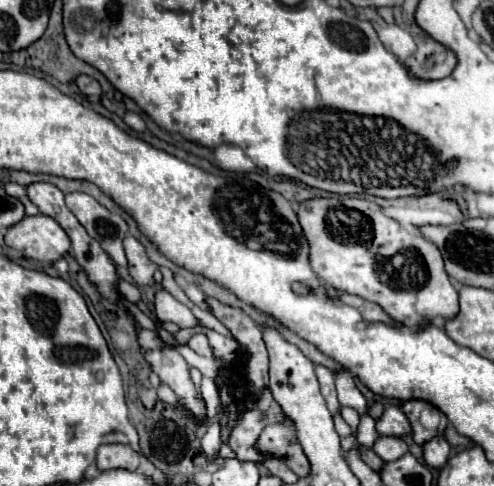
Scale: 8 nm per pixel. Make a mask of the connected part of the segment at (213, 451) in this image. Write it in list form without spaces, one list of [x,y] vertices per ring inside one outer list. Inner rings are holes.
[[[212,422],[208,426],[204,438],[202,438],[202,448],[204,448],[204,452],[208,454],[210,460],[214,460],[216,454],[218,454],[218,448],[220,448],[220,430],[222,430],[220,422]]]

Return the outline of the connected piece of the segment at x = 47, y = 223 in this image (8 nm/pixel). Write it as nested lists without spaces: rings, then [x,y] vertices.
[[[44,214],[26,216],[4,234],[10,248],[38,262],[56,262],[70,250],[70,238],[62,226]]]

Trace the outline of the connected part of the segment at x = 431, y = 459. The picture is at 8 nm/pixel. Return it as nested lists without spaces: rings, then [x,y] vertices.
[[[442,436],[424,444],[424,460],[432,468],[442,468],[448,460],[448,454],[450,454],[450,444]]]

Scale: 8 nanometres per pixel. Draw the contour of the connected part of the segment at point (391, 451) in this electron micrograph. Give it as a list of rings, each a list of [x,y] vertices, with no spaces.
[[[380,436],[372,450],[384,460],[384,462],[392,462],[392,460],[398,460],[400,456],[404,456],[408,452],[408,446],[402,438],[394,438],[394,436]]]

